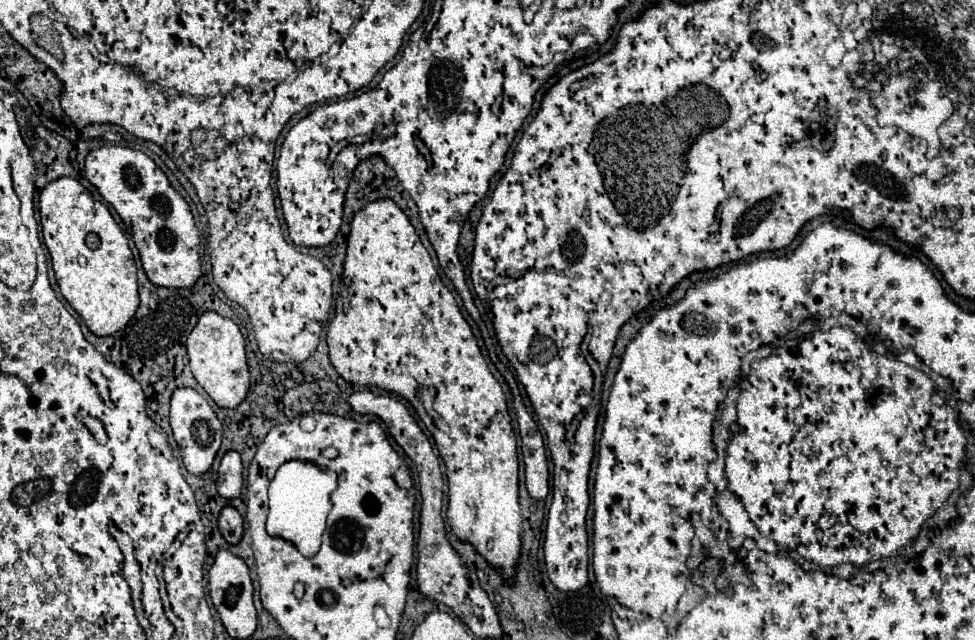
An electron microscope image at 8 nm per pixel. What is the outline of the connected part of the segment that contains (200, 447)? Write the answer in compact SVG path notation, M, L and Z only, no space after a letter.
M177 388L171 396L171 430L179 444L183 464L191 474L203 474L211 468L221 446L221 422L209 402L193 388Z

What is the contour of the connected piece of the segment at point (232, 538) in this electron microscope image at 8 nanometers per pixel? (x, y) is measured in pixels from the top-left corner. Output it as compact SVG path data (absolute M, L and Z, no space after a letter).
M225 506L219 516L219 530L229 544L237 544L243 536L243 518L233 506Z

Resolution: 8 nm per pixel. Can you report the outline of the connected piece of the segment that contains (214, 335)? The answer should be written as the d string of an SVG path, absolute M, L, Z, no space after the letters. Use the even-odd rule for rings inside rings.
M203 312L187 338L187 356L195 380L219 408L237 408L243 402L250 388L250 374L245 356L245 340L233 320L223 318L217 312Z

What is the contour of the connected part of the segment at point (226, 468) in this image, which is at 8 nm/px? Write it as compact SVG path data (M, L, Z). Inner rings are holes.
M227 452L221 460L217 473L217 490L223 498L237 498L243 488L241 478L241 456L239 452Z

